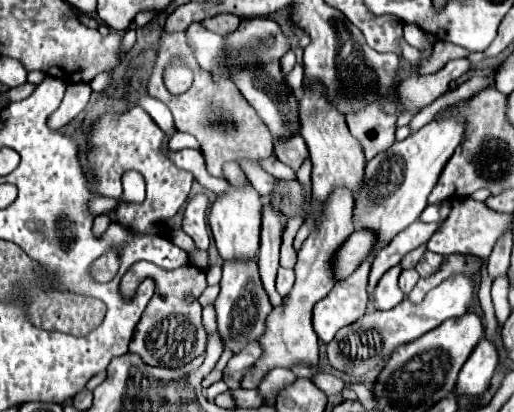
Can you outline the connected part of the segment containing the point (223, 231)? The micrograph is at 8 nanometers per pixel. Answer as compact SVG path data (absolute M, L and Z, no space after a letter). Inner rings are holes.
M247 182L245 186L233 186L229 184L229 190L215 198L215 202L209 208L209 226L215 236L217 250L223 260L235 260L235 258L251 258L259 250L259 232L261 232L261 196L257 190Z

